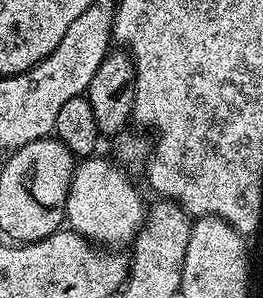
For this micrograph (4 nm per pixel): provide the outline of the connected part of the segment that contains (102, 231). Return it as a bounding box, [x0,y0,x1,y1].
[65,157,146,246]

